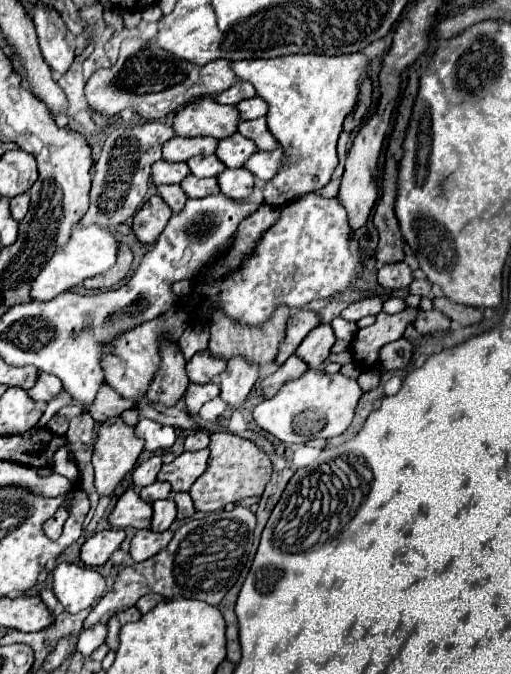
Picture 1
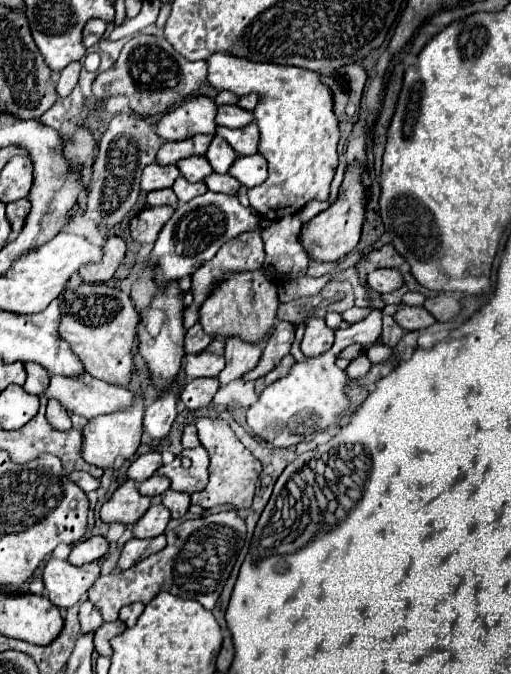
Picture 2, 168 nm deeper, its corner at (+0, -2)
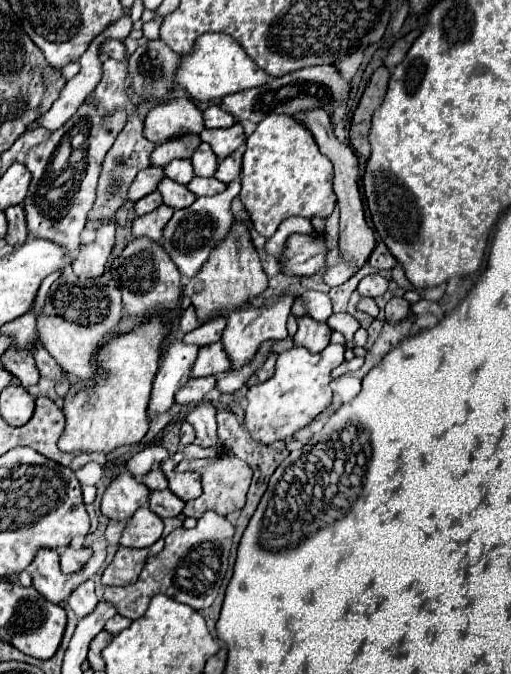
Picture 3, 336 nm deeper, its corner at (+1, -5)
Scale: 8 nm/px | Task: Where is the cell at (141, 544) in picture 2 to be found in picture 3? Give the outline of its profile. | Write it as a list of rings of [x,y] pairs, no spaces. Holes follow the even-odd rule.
[[[157,540],[153,546],[147,548],[125,548],[119,546],[113,562],[105,568],[103,576],[101,576],[101,584],[115,584],[115,586],[127,586],[137,582],[137,576],[141,574],[147,558],[159,554],[163,550],[163,540]]]

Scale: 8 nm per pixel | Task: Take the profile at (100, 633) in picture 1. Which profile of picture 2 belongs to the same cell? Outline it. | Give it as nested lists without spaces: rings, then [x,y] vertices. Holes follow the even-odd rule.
[[[90,599],[82,601],[80,603],[80,611],[78,611],[78,617],[80,617],[80,627],[82,627],[82,633],[92,633],[96,631],[100,625],[102,625],[102,615],[100,611],[92,605]]]

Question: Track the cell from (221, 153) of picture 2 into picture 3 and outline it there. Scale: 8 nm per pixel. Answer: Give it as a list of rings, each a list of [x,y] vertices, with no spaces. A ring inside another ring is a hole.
[[[201,144],[201,148],[197,148],[197,152],[191,156],[191,162],[197,176],[215,176],[219,158],[209,148],[209,144]]]

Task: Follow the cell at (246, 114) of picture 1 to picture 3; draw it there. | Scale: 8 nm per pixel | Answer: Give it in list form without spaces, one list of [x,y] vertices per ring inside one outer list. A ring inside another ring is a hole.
[[[211,106],[203,112],[203,118],[205,118],[205,128],[227,128],[227,126],[233,126],[237,120],[227,112],[223,110],[221,106]]]

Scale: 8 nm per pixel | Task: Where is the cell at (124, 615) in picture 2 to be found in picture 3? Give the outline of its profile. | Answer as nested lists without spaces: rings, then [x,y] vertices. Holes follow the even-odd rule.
[[[115,614],[115,616],[105,624],[105,630],[113,632],[113,634],[119,634],[121,630],[125,630],[125,628],[129,628],[129,626],[131,626],[131,620],[129,620],[129,618],[123,618],[123,616]]]

